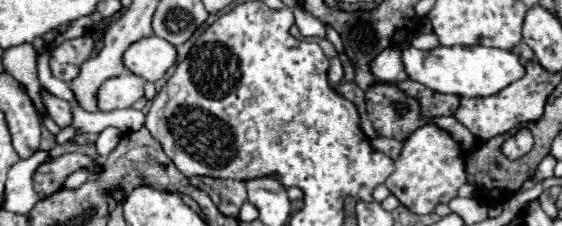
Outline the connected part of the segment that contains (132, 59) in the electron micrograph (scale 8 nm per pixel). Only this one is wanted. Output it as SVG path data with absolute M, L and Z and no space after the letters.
M149 36L131 44L123 54L123 64L129 72L155 82L175 64L177 50L159 36Z

